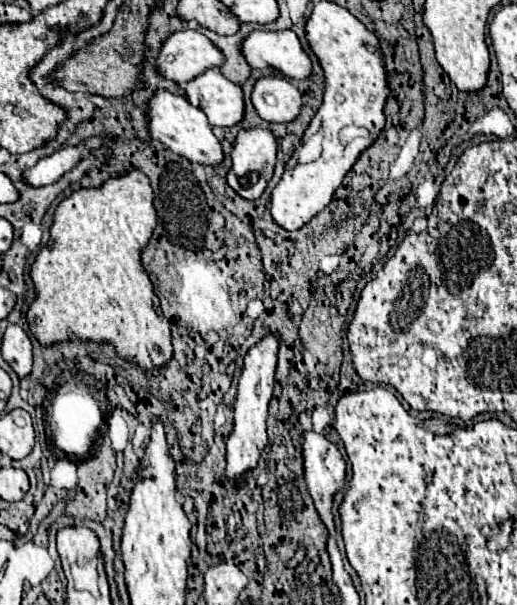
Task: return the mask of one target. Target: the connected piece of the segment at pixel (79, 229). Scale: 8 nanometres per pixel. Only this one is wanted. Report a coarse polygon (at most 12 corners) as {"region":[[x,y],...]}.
{"region":[[132,168],[58,204],[30,266],[42,346],[172,358],[140,264],[154,192]]}

